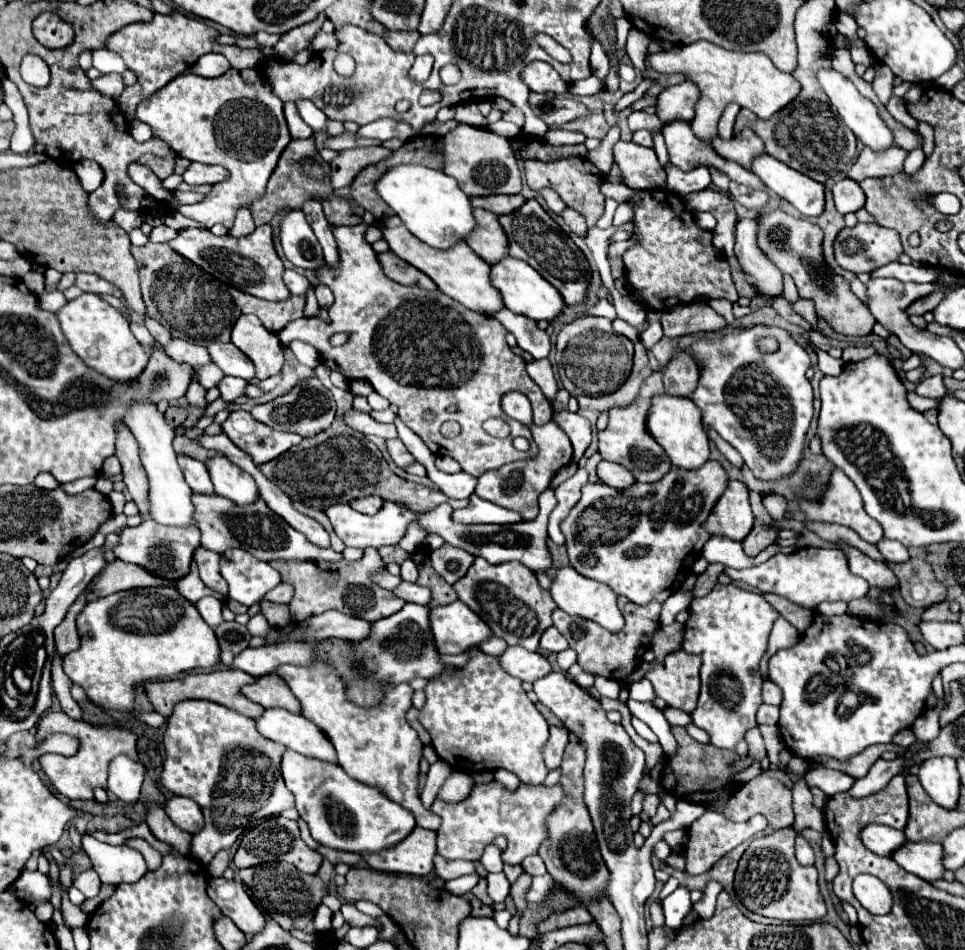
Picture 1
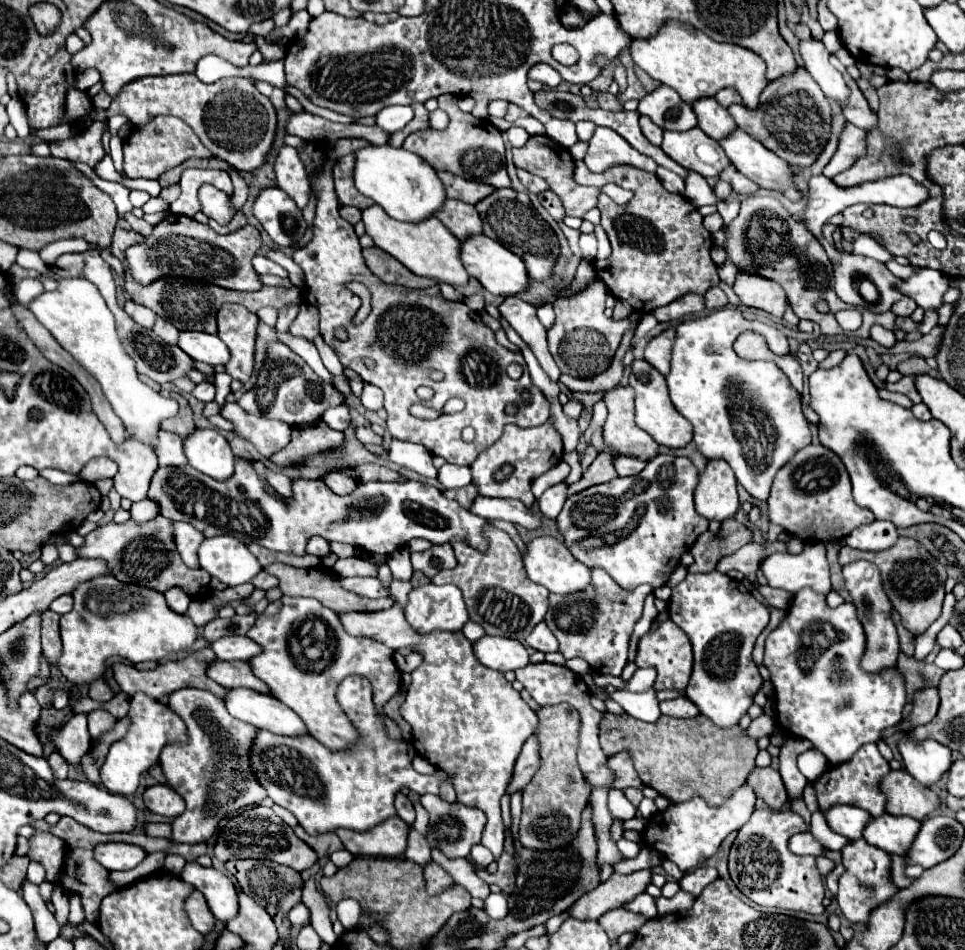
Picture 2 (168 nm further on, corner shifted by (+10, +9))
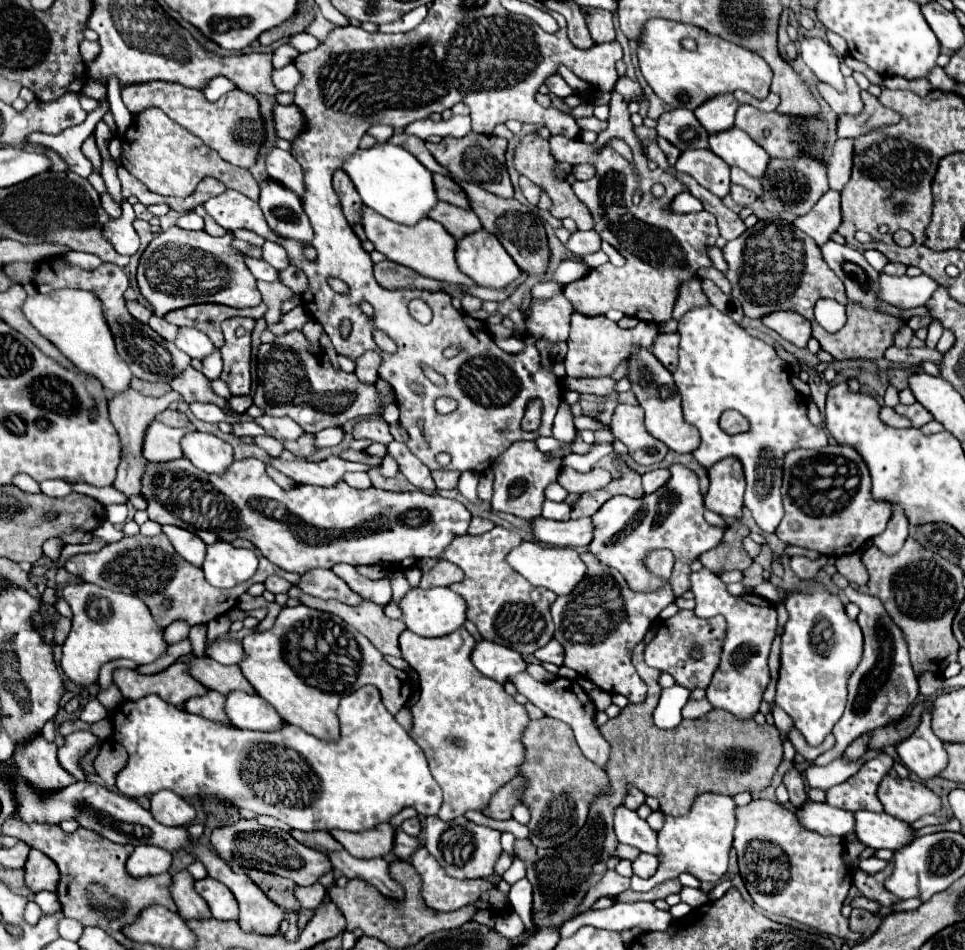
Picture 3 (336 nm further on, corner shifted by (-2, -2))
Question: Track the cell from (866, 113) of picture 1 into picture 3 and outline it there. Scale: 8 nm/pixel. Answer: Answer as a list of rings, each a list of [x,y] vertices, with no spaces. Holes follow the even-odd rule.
[[[802,38],[800,56],[806,66],[818,76],[818,80],[828,82],[834,88],[844,88],[844,76],[840,72],[840,58],[828,42],[822,38]]]

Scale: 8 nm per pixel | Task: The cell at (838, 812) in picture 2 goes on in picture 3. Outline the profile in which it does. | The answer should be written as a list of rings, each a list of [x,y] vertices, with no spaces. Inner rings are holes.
[[[806,802],[794,810],[798,824],[810,832],[818,832],[824,836],[842,836],[854,834],[854,818],[852,812],[832,808],[830,804],[822,802]]]

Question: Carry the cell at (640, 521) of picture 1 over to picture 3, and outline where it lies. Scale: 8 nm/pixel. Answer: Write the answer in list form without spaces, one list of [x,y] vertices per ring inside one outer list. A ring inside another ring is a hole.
[[[670,466],[672,478],[668,480],[666,488],[660,492],[646,494],[644,498],[630,498],[630,496],[614,496],[610,498],[594,516],[594,540],[588,550],[598,556],[604,564],[616,568],[622,576],[626,576],[630,588],[634,590],[654,590],[658,588],[660,580],[650,576],[650,572],[642,566],[642,558],[646,552],[656,548],[672,550],[676,564],[672,572],[672,590],[674,596],[682,596],[690,590],[690,562],[696,560],[702,552],[714,548],[724,534],[724,528],[710,526],[704,520],[704,498],[698,488],[698,476],[682,466]]]

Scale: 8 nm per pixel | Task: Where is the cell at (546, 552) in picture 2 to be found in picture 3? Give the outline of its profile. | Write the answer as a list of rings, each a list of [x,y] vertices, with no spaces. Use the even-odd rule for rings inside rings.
[[[522,542],[506,556],[506,562],[532,586],[544,586],[560,596],[572,592],[574,586],[582,580],[582,576],[586,576],[586,564],[580,560],[580,554],[576,550],[560,546],[542,546],[540,542]]]

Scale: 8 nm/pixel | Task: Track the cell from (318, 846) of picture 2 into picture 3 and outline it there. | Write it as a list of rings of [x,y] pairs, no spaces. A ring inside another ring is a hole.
[[[290,830],[292,838],[298,840],[300,844],[314,848],[318,852],[334,852],[334,850],[342,850],[342,844],[338,844],[328,832],[322,830],[312,830],[312,832],[302,832],[302,830]]]

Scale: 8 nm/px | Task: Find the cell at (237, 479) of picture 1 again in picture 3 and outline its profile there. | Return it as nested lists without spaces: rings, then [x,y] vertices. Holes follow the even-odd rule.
[[[198,430],[182,436],[182,454],[196,468],[210,474],[222,474],[234,460],[230,444],[216,438],[214,434],[204,434]]]

